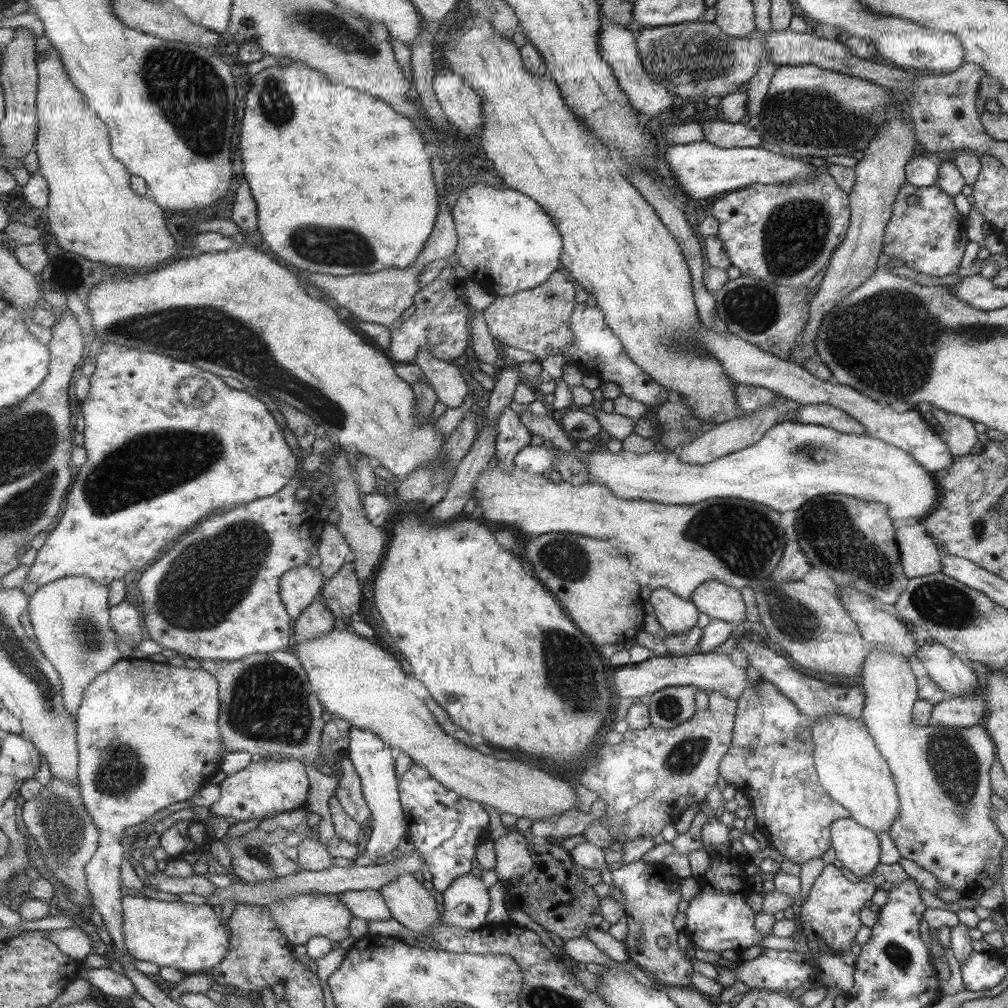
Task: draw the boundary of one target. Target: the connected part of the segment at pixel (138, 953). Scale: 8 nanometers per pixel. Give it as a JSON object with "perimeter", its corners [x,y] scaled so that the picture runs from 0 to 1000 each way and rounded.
{"perimeter":[[[124,887],[123,928],[129,945],[135,952],[153,954],[191,966],[219,956],[228,941],[228,929],[215,911],[209,897],[195,898],[181,894],[158,894]]]}

